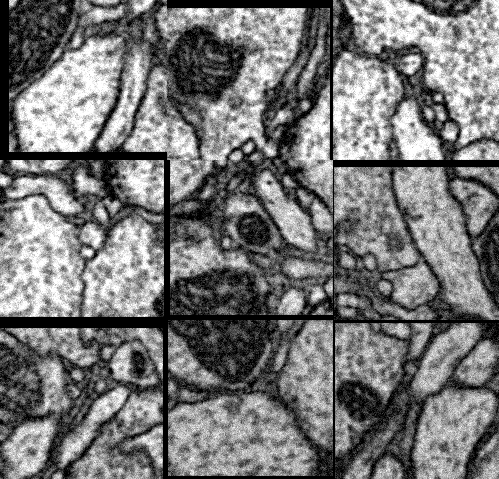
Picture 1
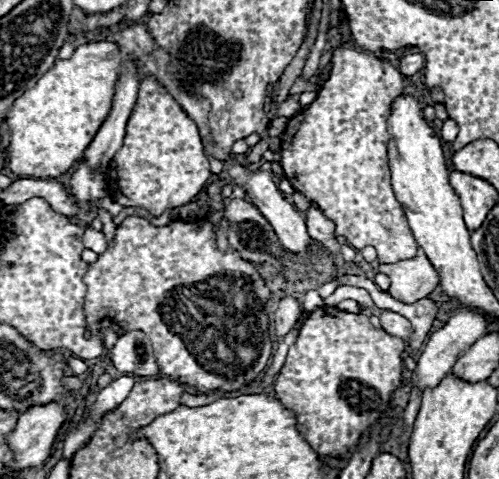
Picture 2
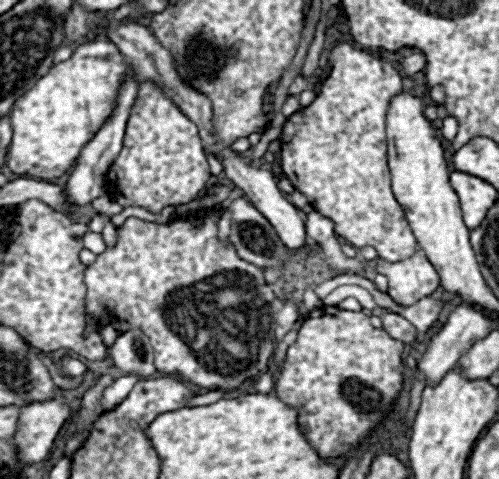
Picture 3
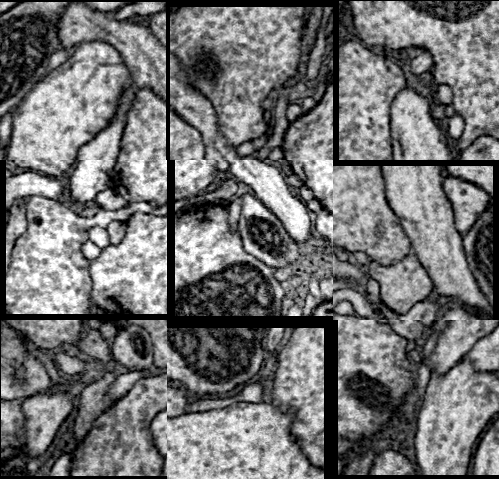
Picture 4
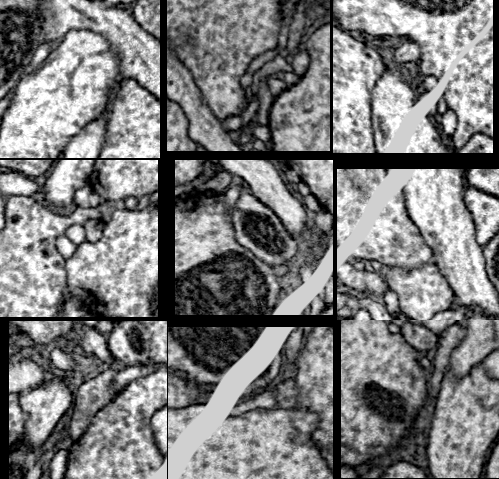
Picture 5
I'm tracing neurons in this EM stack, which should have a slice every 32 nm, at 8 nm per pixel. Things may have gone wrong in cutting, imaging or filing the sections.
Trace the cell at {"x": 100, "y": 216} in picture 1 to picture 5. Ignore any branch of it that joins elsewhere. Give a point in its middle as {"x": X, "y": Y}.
{"x": 94, "y": 228}

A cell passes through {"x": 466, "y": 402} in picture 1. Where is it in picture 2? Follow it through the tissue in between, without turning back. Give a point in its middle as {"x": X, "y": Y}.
{"x": 453, "y": 417}

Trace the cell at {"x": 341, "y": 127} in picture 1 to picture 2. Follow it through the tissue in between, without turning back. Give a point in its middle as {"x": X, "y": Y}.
{"x": 335, "y": 151}

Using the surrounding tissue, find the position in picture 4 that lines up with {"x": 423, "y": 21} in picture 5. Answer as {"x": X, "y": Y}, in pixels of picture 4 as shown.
{"x": 437, "y": 29}

